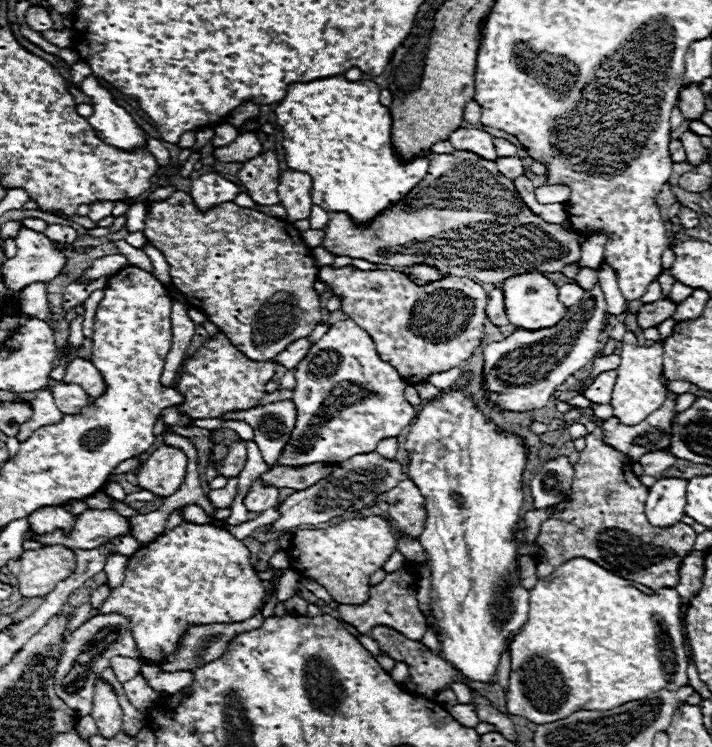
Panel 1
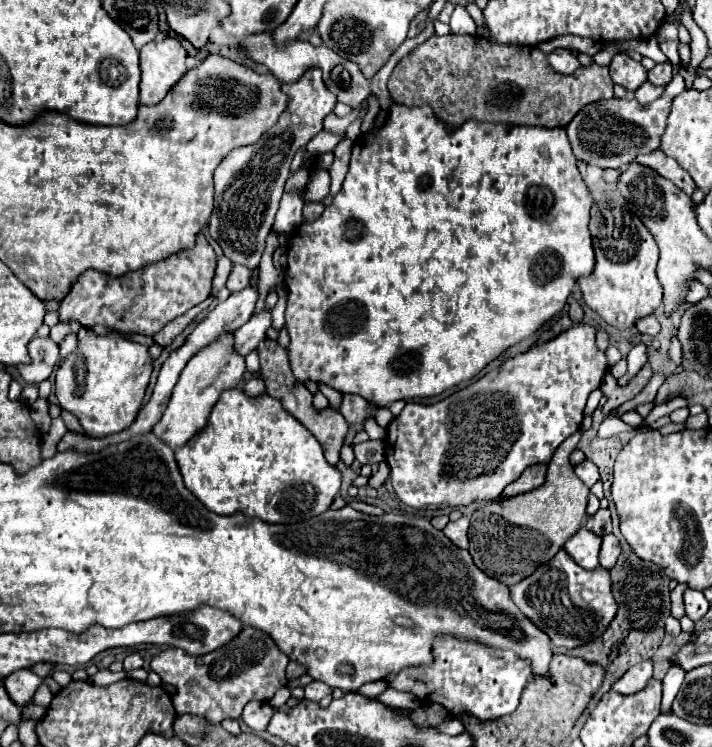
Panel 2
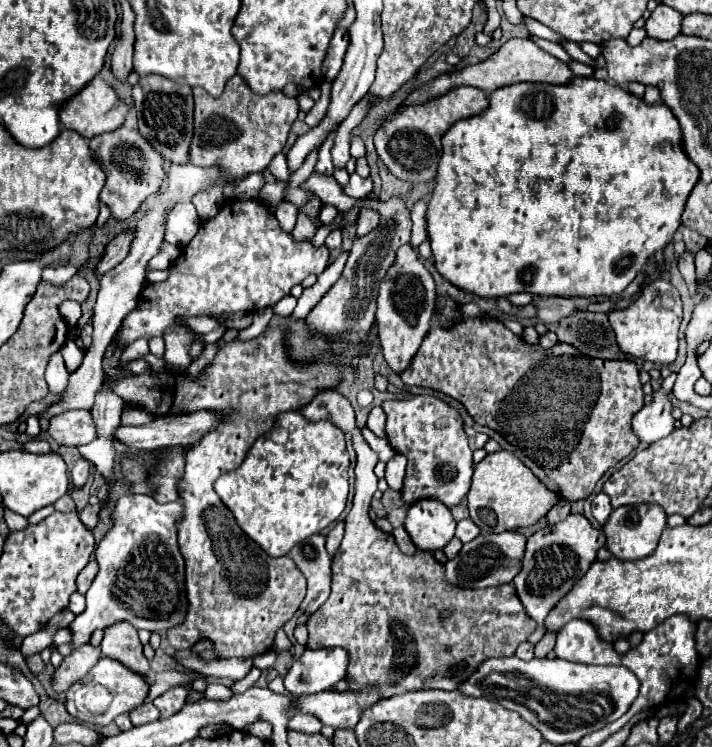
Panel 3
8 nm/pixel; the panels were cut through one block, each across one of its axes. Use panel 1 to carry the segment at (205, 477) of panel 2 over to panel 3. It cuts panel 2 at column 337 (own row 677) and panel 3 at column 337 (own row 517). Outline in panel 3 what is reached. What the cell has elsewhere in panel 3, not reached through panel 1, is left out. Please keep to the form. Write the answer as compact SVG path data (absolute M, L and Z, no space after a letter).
M282 412L276 418L276 426L288 430L288 442L276 444L267 436L262 436L250 448L250 454L246 460L236 468L236 472L224 474L216 480L214 490L220 496L220 500L230 508L234 514L238 526L256 542L264 552L270 556L284 556L290 552L292 546L296 546L300 540L306 540L308 536L324 530L332 522L340 518L340 514L346 508L348 498L348 452L346 452L346 440L344 432L334 426L332 422L320 420L320 422L308 422L300 416L300 412Z

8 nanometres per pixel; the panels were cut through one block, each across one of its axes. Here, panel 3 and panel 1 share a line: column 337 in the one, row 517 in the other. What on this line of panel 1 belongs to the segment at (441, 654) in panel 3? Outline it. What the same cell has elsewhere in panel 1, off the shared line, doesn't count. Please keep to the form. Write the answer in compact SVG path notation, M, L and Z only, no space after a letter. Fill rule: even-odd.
M600 428L588 434L586 448L574 464L568 508L554 514L540 528L538 544L546 552L544 558L536 562L538 578L550 576L556 566L582 556L600 564L608 572L652 590L678 584L678 566L694 546L696 532L682 522L676 524L676 528L654 528L648 522L644 514L648 488L634 476L632 464L634 462L628 456L604 444ZM402 480L392 492L380 496L382 502L388 502L388 514L394 526L408 538L418 538L424 528L426 508L420 490L412 480Z

